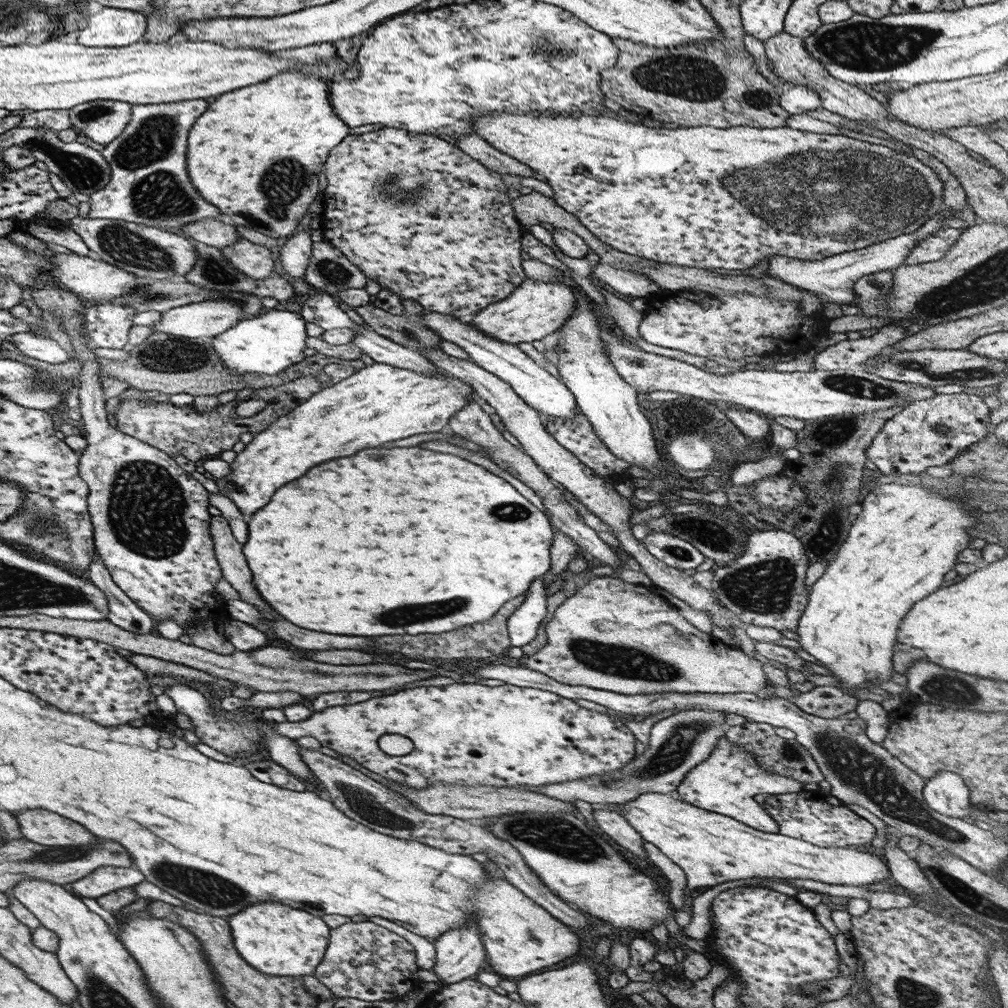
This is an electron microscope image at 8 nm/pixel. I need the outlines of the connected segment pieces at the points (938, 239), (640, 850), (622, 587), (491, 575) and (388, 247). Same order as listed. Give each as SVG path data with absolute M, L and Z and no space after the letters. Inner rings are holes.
M943 226L935 233L931 232L919 239L911 249L909 255L903 259L903 265L913 265L922 262L934 261L943 257L947 249L957 241L962 229L947 228Z
M592 809L593 820L615 844L622 846L635 856L646 858L643 840L619 812L609 809Z
M615 575L595 577L589 580L583 587L575 590L574 594L566 598L555 609L553 617L546 624L545 632L547 643L534 654L524 657L524 668L541 672L541 674L545 674L545 676L549 676L549 678L561 684L569 684L569 686L585 686L587 688L594 688L595 690L605 690L629 696L631 694L663 694L663 692L683 692L685 694L693 694L693 692L711 694L746 692L761 694L760 692L762 692L763 688L769 684L761 668L761 662L755 659L755 657L749 657L740 648L736 649L733 646L728 646L713 637L713 635L695 629L691 623L679 615L664 599L661 599L652 587L648 588L642 585L630 584L617 578Z
M365 448L355 456L331 460L319 464L317 468L309 468L305 476L277 488L273 492L269 504L259 508L253 516L246 519L247 540L242 544L242 553L247 558L247 566L251 570L251 584L257 594L273 608L273 612L305 630L327 632L327 634L343 634L343 636L383 636L383 634L439 634L449 632L453 628L485 621L513 597L525 592L529 582L535 577L545 575L550 566L549 545L552 541L552 526L548 518L515 492L502 478L489 474L487 470L461 460L451 454L421 450L421 448ZM391 608L431 608L431 610L415 610L415 616L407 616L407 610L391 610Z
M382 127L358 135L348 134L328 152L324 174L327 187L323 193L324 206L320 215L319 228L323 240L329 242L333 248L337 248L353 266L357 266L366 280L377 282L381 289L397 294L400 300L413 300L424 310L459 317L473 314L473 312L477 313L488 304L503 300L517 288L518 284L525 280L526 276L520 265L522 261L520 240L523 230L515 218L510 198L506 194L508 187L503 183L498 172L485 168L485 165L471 159L455 145L436 136L417 134L417 132L407 132L405 129L391 127Z

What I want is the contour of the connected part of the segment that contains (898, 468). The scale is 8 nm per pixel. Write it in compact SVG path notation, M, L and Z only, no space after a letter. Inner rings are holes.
M936 394L934 398L921 400L903 407L900 412L884 423L883 428L865 448L865 457L877 470L887 474L924 474L926 468L943 466L967 450L969 445L983 439L989 429L990 412L981 398L971 394Z

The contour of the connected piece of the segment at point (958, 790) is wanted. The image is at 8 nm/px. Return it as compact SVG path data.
M939 772L927 778L921 792L925 803L947 818L969 818L971 808L968 788L953 772Z

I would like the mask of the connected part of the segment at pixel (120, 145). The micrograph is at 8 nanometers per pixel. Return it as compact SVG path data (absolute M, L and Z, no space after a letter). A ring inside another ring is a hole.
M193 99L161 104L132 105L131 118L125 124L123 132L109 144L105 144L100 152L109 165L110 177L101 190L89 195L85 218L123 220L172 231L176 231L177 228L181 228L181 225L191 221L211 217L225 219L221 212L217 212L213 206L209 206L205 200L201 200L201 196L195 192L195 188L189 186L189 180L185 174L185 138L189 132L187 128L207 108L208 103L209 101L206 99Z

